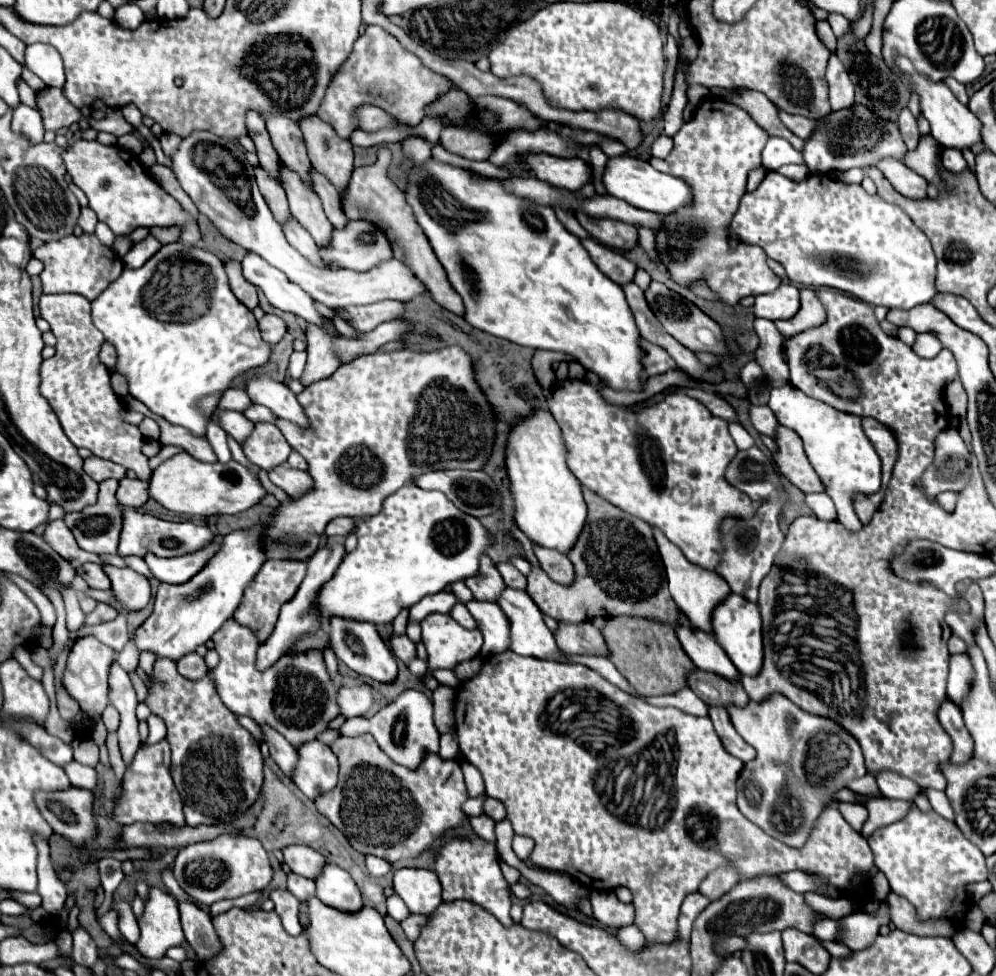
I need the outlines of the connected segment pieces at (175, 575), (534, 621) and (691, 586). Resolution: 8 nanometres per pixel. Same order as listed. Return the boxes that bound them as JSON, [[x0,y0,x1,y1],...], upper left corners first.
[[144,529,220,583],[496,587,560,659],[652,529,730,635]]

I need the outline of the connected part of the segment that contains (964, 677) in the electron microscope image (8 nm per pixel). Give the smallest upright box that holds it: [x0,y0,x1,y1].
[948,653,972,705]

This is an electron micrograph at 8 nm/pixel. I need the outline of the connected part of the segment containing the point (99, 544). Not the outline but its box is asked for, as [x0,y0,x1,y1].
[64,481,122,555]

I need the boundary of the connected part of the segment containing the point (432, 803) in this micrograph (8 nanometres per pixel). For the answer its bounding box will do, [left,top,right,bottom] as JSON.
[316,735,468,861]

